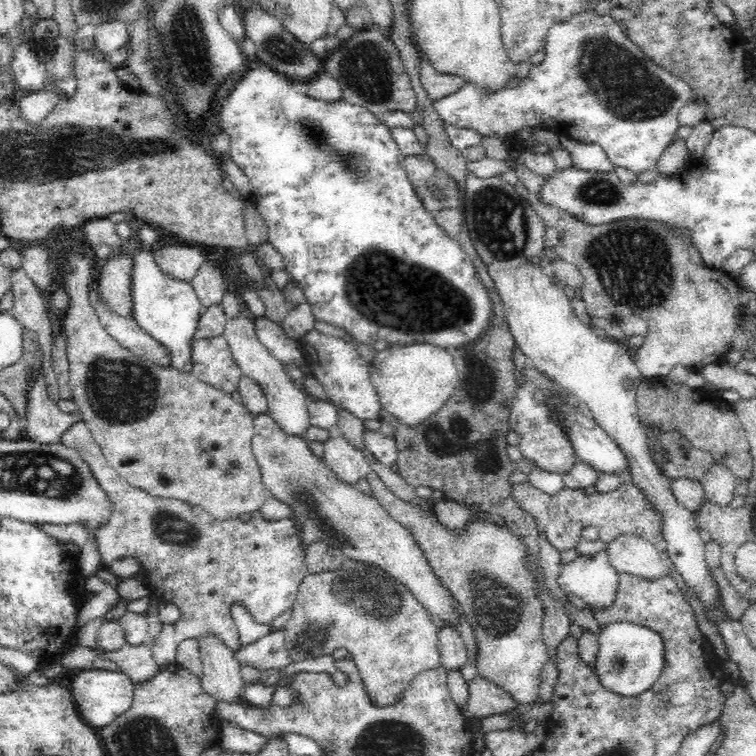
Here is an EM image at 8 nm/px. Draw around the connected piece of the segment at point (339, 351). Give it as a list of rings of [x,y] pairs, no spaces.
[[[310,330],[300,338],[300,344],[304,346],[304,352],[306,352],[306,358],[308,358],[312,372],[324,384],[326,394],[334,404],[348,408],[348,412],[356,414],[360,420],[366,420],[366,418],[380,420],[382,402],[380,402],[378,392],[374,388],[374,382],[372,382],[370,364],[364,362],[362,354],[358,354],[358,350],[356,350],[358,346],[354,342],[328,338],[316,330]]]

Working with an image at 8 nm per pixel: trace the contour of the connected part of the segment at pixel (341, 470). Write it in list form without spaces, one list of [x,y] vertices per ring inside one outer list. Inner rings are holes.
[[[342,434],[324,442],[324,460],[342,482],[352,486],[358,480],[368,480],[368,474],[372,474],[366,452],[354,448]]]

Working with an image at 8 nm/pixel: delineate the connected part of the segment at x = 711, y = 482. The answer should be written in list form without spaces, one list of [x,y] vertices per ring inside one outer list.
[[[714,464],[710,468],[706,478],[702,480],[702,486],[704,486],[706,502],[718,504],[718,506],[730,506],[730,502],[736,496],[736,492],[734,492],[736,478],[732,476],[730,468],[726,468],[722,464]]]

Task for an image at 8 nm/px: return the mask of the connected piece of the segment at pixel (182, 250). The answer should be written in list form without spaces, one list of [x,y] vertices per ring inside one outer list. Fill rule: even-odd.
[[[162,246],[152,252],[156,266],[166,278],[192,282],[198,276],[198,270],[204,266],[206,256],[198,248],[188,246]]]

